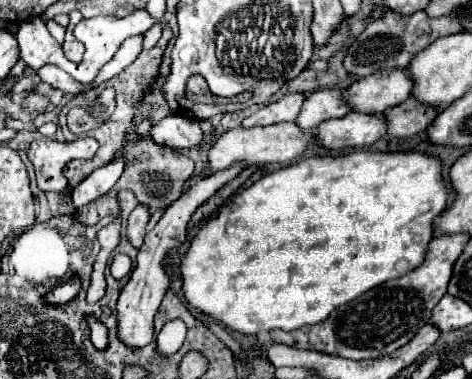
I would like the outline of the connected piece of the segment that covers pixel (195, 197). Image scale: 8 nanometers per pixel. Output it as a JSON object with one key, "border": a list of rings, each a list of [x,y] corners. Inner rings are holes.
{"border":[[[231,166],[229,170],[211,174],[203,180],[199,180],[193,188],[189,188],[187,192],[183,192],[183,196],[179,200],[175,200],[163,214],[163,218],[155,224],[155,228],[145,236],[143,246],[139,248],[139,256],[137,256],[137,268],[131,272],[129,282],[125,284],[125,288],[121,290],[119,302],[117,302],[117,330],[119,330],[119,338],[125,346],[131,348],[143,348],[153,340],[153,316],[159,310],[159,304],[169,288],[169,278],[163,270],[163,260],[165,254],[171,248],[177,248],[183,244],[185,234],[187,234],[187,222],[191,220],[191,214],[195,212],[197,206],[201,206],[205,200],[209,200],[223,184],[227,184],[229,180],[233,180],[245,166]]]}

